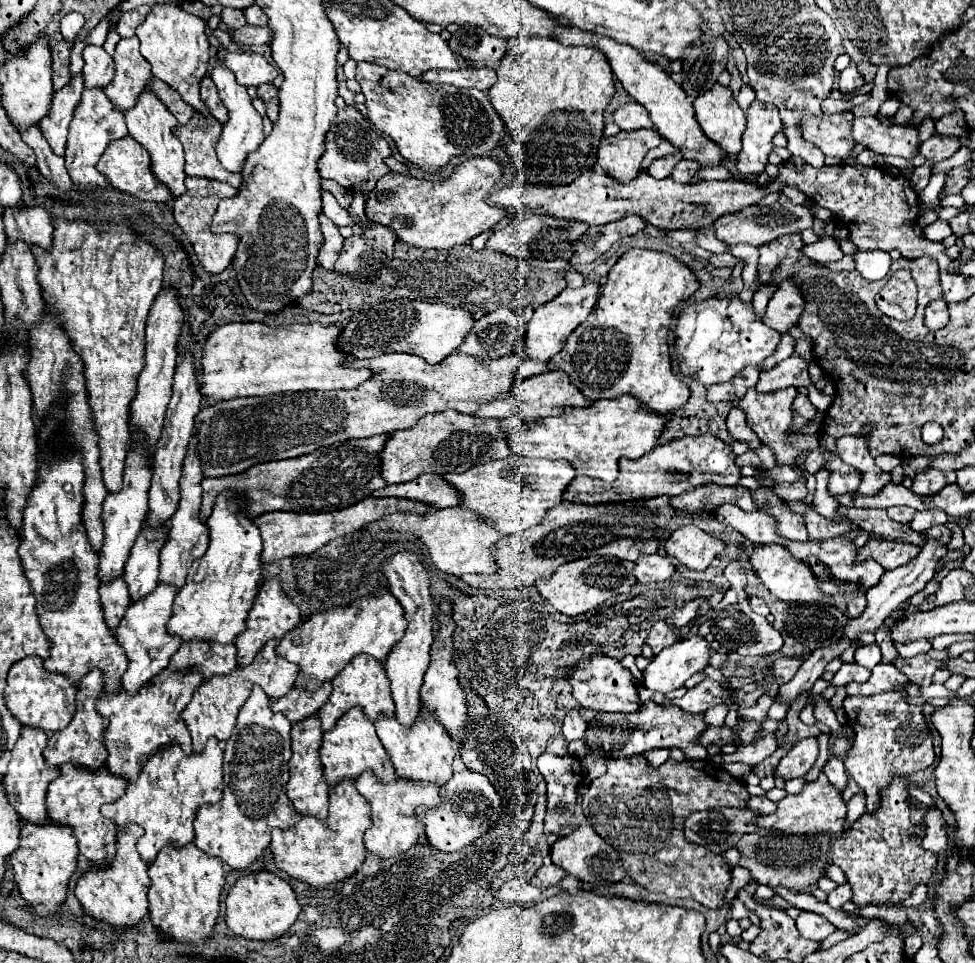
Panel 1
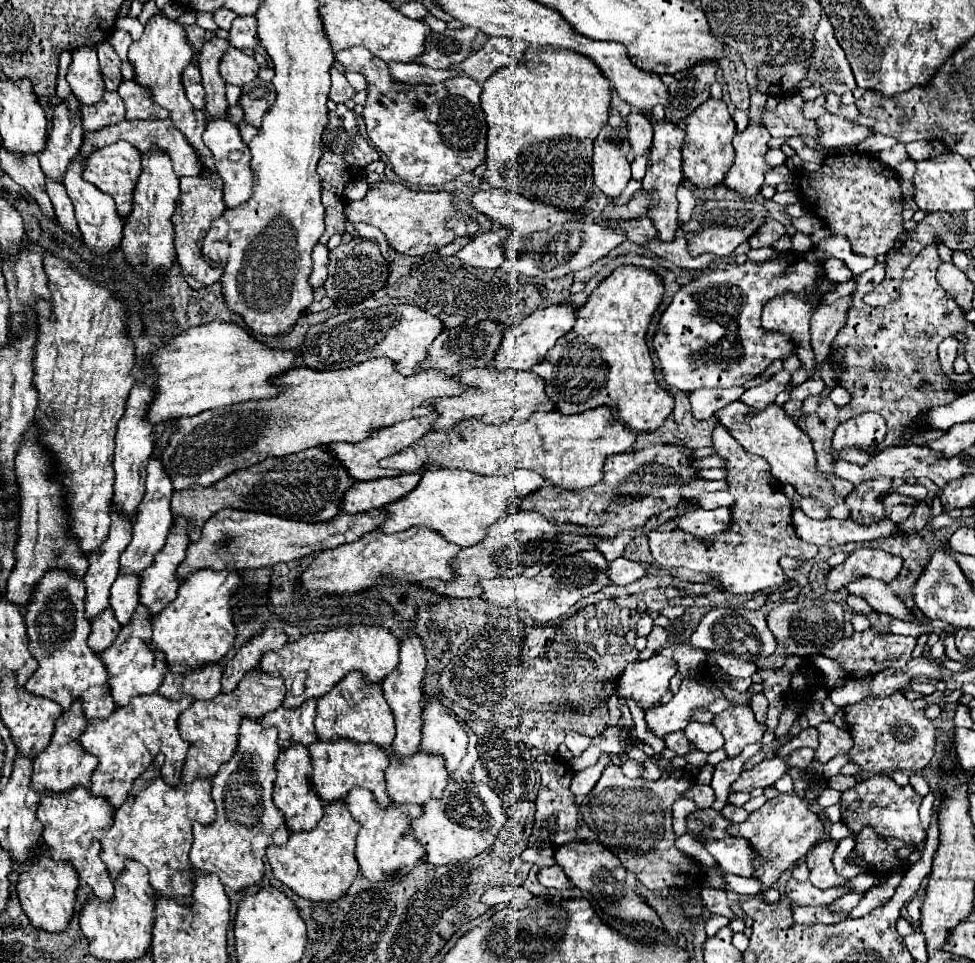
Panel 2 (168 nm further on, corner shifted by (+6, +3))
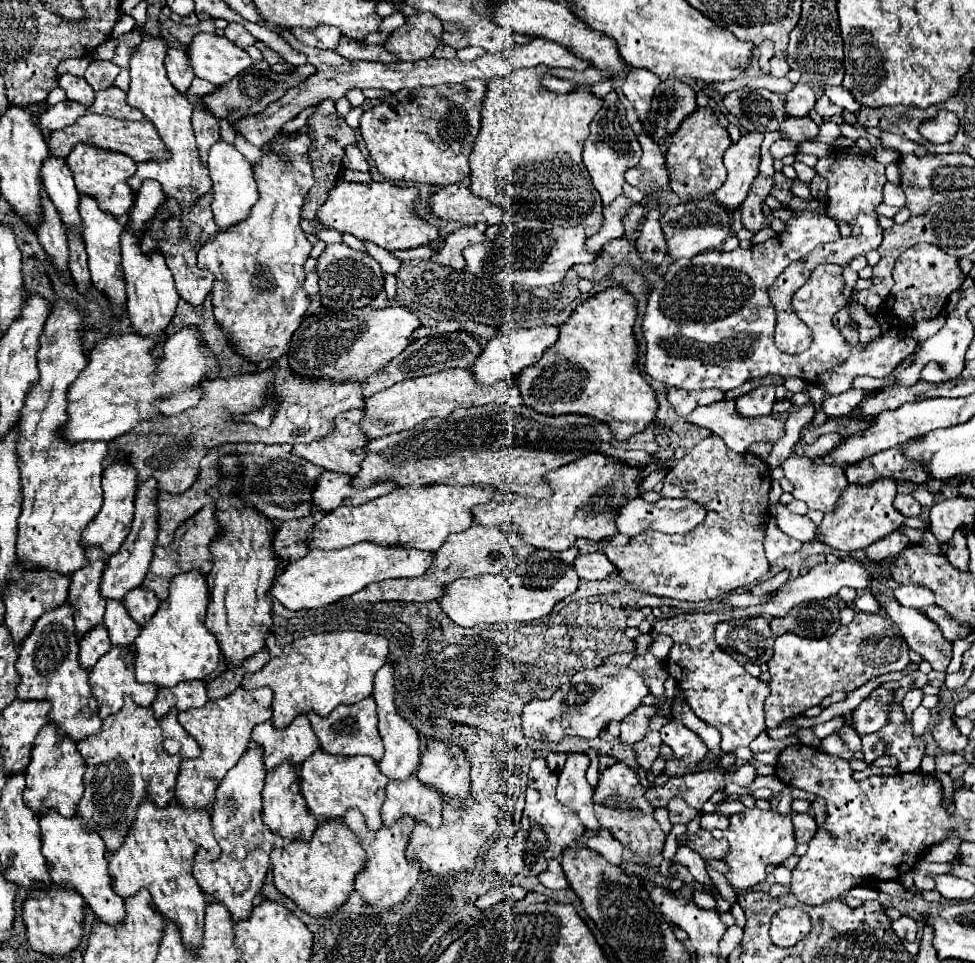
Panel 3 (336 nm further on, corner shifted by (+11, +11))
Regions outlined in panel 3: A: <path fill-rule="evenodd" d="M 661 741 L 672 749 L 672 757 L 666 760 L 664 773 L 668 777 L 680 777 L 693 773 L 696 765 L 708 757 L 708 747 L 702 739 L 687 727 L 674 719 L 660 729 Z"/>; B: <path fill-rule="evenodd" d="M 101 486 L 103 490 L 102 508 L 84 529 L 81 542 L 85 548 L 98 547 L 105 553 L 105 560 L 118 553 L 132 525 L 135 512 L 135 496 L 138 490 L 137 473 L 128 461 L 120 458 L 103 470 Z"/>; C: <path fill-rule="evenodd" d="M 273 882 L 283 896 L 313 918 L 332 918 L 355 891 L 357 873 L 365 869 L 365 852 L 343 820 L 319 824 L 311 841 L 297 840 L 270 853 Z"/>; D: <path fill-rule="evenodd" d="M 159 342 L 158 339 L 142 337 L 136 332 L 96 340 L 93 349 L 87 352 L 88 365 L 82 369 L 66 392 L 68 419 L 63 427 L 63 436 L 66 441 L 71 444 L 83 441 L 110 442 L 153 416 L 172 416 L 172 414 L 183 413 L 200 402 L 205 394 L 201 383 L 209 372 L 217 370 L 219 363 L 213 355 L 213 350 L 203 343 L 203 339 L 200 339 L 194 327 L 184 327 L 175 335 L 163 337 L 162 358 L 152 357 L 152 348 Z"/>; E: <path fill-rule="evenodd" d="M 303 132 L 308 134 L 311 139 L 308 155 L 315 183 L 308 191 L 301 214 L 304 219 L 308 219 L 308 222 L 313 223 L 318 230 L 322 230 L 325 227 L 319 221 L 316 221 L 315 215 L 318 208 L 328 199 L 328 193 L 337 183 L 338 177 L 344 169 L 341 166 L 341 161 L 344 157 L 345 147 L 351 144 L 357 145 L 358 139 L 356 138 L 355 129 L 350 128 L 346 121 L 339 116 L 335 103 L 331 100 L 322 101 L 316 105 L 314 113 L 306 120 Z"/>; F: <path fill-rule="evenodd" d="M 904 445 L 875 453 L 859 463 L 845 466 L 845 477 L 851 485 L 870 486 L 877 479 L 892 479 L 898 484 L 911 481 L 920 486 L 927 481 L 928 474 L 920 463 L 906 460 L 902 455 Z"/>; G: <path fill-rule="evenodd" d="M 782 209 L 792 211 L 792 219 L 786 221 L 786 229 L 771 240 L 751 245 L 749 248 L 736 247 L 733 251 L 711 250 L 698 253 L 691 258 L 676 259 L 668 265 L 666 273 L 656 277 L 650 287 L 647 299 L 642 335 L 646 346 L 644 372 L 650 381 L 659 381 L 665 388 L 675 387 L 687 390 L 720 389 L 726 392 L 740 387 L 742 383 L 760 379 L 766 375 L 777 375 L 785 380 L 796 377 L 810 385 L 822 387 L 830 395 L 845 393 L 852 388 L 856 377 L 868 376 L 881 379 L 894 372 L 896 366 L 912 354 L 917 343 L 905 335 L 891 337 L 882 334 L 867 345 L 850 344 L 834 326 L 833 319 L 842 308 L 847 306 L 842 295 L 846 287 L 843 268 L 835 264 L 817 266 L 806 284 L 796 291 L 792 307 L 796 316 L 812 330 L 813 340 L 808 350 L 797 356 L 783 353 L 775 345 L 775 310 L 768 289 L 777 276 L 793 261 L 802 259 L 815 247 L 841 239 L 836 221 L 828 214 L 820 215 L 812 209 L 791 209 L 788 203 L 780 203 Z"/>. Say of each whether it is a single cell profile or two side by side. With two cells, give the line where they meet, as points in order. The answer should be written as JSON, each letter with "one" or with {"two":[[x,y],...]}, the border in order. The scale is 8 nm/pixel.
{"A":"one","B":"one","C":"one","D":"one","E":"one","F":"one","G":"one"}

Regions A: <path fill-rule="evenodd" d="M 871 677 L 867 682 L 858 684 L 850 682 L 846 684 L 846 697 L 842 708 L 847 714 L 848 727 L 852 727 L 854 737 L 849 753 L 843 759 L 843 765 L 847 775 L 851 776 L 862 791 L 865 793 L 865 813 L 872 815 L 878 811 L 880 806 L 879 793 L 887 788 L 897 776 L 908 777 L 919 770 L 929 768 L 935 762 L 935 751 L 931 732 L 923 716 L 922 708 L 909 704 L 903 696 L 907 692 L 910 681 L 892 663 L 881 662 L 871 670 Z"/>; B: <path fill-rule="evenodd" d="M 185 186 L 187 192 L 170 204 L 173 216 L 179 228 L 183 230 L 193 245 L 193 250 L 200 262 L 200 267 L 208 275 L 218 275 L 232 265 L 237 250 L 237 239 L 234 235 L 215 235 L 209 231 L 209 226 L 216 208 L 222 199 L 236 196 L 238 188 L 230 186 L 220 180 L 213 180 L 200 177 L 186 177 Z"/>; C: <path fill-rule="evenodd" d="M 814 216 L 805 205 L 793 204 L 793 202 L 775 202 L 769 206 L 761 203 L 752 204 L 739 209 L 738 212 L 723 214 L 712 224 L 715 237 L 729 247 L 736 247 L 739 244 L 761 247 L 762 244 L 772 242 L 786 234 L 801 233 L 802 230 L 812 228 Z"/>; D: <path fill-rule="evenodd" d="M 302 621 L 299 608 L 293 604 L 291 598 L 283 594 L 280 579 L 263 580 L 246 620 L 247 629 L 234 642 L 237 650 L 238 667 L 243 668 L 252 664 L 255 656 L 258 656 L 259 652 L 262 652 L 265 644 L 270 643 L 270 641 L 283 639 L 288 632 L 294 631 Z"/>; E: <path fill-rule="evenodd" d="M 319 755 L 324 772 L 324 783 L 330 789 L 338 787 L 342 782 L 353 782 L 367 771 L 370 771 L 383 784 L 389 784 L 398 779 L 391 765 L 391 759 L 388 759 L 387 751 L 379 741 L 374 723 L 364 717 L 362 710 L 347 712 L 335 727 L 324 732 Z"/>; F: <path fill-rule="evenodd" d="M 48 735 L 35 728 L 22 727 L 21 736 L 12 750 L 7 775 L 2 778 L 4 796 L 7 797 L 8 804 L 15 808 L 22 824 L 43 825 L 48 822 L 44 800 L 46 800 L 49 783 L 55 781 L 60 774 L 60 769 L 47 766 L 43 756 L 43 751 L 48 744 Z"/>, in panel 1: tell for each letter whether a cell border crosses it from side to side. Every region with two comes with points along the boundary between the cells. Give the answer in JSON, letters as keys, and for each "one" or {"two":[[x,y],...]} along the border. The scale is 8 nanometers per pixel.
{"A":{"two":[[900,693],[897,691],[884,691],[873,694],[846,695]]},"B":"one","C":"one","D":"one","E":"one","F":"one"}

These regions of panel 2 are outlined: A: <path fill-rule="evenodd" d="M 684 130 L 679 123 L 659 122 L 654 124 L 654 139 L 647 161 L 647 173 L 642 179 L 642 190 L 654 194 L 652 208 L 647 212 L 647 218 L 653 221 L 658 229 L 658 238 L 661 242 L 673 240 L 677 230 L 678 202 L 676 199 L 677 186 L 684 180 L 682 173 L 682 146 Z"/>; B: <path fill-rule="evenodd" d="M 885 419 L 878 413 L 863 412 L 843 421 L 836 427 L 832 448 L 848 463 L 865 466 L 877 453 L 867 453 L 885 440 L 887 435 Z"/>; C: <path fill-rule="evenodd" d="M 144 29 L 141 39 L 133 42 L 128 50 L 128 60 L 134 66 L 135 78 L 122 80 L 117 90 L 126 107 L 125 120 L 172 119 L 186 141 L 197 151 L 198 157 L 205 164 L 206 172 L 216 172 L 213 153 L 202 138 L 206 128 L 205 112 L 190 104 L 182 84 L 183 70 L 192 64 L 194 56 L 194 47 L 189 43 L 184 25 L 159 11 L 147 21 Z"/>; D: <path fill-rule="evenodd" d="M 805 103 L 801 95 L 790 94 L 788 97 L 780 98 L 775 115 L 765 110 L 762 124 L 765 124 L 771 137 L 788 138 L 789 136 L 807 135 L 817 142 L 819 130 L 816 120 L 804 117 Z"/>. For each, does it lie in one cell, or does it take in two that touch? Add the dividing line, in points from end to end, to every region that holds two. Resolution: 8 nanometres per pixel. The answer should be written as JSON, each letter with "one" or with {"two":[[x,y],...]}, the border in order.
{"A":"one","B":{"two":[[866,452],[859,448],[845,448],[838,453]]},"C":{"two":[[134,80],[149,89],[154,101],[161,107],[166,108],[170,117]]},"D":"one"}

